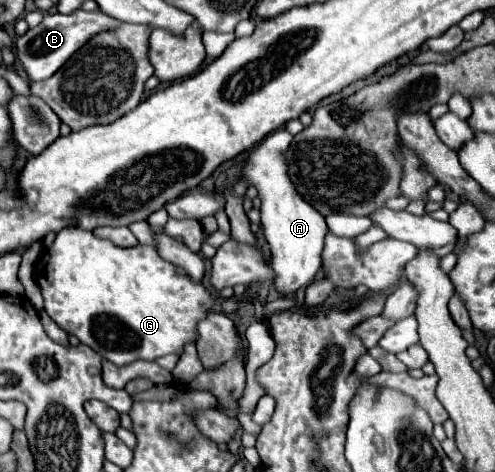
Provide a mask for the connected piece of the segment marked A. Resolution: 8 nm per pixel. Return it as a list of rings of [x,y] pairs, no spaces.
[[[280,128],[280,130],[274,130],[272,134],[268,134],[264,140],[262,140],[262,144],[260,144],[260,150],[252,150],[252,154],[250,154],[250,158],[248,158],[248,166],[244,168],[244,178],[240,180],[240,184],[244,186],[244,188],[248,188],[248,186],[256,186],[258,188],[258,196],[262,198],[262,228],[264,228],[264,236],[266,236],[266,240],[268,240],[268,246],[270,246],[270,252],[272,252],[272,270],[274,270],[274,288],[282,294],[282,296],[288,296],[288,294],[296,294],[298,290],[302,290],[302,288],[306,288],[306,286],[310,286],[312,282],[314,282],[314,278],[316,278],[316,274],[318,274],[318,270],[322,268],[322,250],[324,250],[324,236],[326,236],[326,232],[328,232],[328,226],[326,226],[326,222],[324,222],[324,216],[322,214],[318,214],[318,210],[314,210],[308,202],[304,202],[298,194],[296,194],[296,190],[294,190],[294,186],[292,186],[292,182],[290,182],[290,178],[288,178],[288,174],[286,174],[286,164],[284,164],[284,160],[282,160],[282,152],[290,146],[290,142],[292,142],[292,134],[288,132],[288,130],[284,130],[284,128]]]

